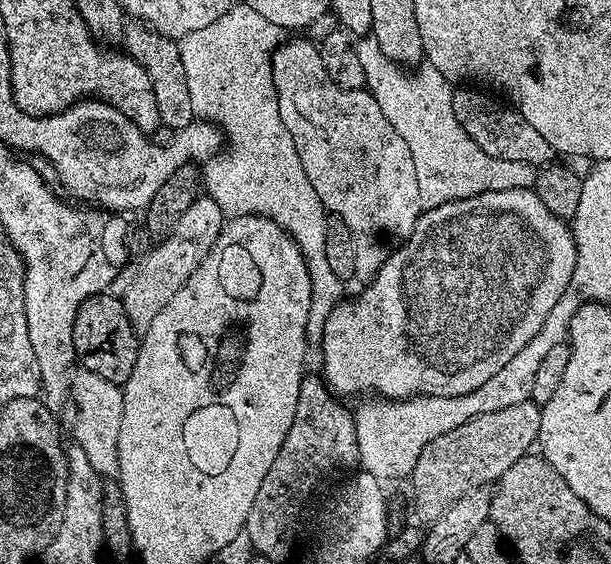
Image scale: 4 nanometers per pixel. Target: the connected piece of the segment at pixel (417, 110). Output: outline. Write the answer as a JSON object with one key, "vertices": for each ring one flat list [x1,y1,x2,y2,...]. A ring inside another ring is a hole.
{"vertices":[[361,38,356,41,359,62,363,65,365,88,379,102,379,110,391,126,399,133,399,138,407,142,411,149,411,158,415,162,415,178,419,181,419,202,422,209,434,208,447,202,455,202,463,198,471,198,475,194,483,194,491,190,515,190,516,188,533,188,537,183,537,168,527,162,511,162,491,158,491,154,483,154,475,142,459,126,459,118,455,118,453,109,454,85,439,70,432,66,421,66,416,70,406,70,396,64,379,48,379,44,372,38]]}

